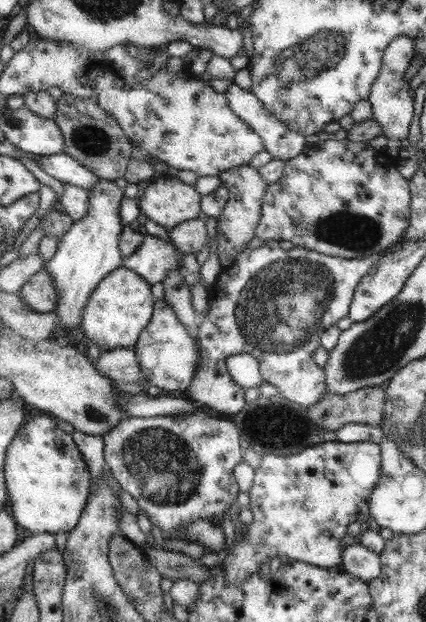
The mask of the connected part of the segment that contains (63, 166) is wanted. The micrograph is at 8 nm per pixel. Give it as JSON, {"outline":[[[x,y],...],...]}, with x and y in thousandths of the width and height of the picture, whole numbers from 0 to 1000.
{"outline":[[[146,243],[113,251],[77,252],[77,262],[146,296],[167,296],[195,304],[216,302],[230,286]]]}

